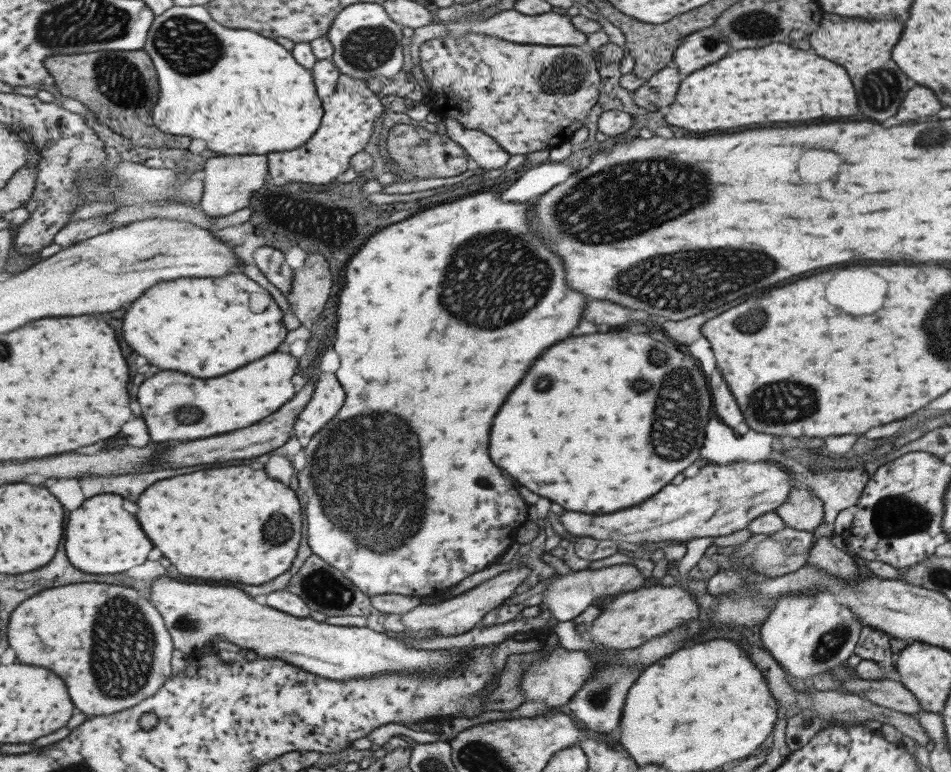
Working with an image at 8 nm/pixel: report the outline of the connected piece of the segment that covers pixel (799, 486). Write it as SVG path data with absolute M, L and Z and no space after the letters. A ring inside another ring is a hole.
M793 478L787 498L774 510L785 526L811 533L824 522L822 512L822 502L807 486Z

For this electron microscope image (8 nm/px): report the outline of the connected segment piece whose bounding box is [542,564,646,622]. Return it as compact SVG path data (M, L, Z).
M629 564L607 566L607 568L599 568L599 570L573 571L572 574L565 574L565 576L556 575L555 580L542 592L542 605L549 609L553 618L558 622L571 621L596 598L638 590L643 587L645 579L635 566Z

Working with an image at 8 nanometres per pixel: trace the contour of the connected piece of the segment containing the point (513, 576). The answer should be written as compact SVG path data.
M521 566L499 574L496 578L483 582L477 588L469 590L464 594L457 594L452 599L445 599L443 602L430 605L419 605L402 616L402 624L405 630L429 630L436 629L443 636L457 636L457 634L465 634L469 630L477 627L483 620L485 614L489 614L491 610L495 610L497 606L504 604L503 600L507 600L517 592L517 588L531 576L531 567Z

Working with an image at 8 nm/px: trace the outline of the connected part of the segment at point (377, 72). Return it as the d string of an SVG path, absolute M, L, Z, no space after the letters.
M375 2L352 4L344 8L327 34L333 43L332 61L342 74L365 81L390 79L402 72L406 62L403 43L407 41L404 28L391 20L382 4Z

